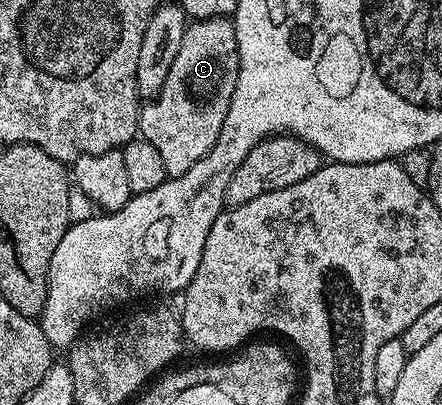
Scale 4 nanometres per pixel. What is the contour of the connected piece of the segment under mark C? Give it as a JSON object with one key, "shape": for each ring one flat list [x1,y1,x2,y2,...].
{"shape":[[220,16,210,20,193,20,186,27,183,42,179,42,179,58,171,62,163,90,139,112,140,135,151,142,155,150,159,150,166,177,187,174,187,170,191,170,191,166,195,166,195,162,199,162,199,158,203,158,209,153,211,146,215,146,215,138,219,138,219,130,223,130,223,118,227,118,227,110,231,106,231,94,235,94,238,70,239,54,232,19]]}

